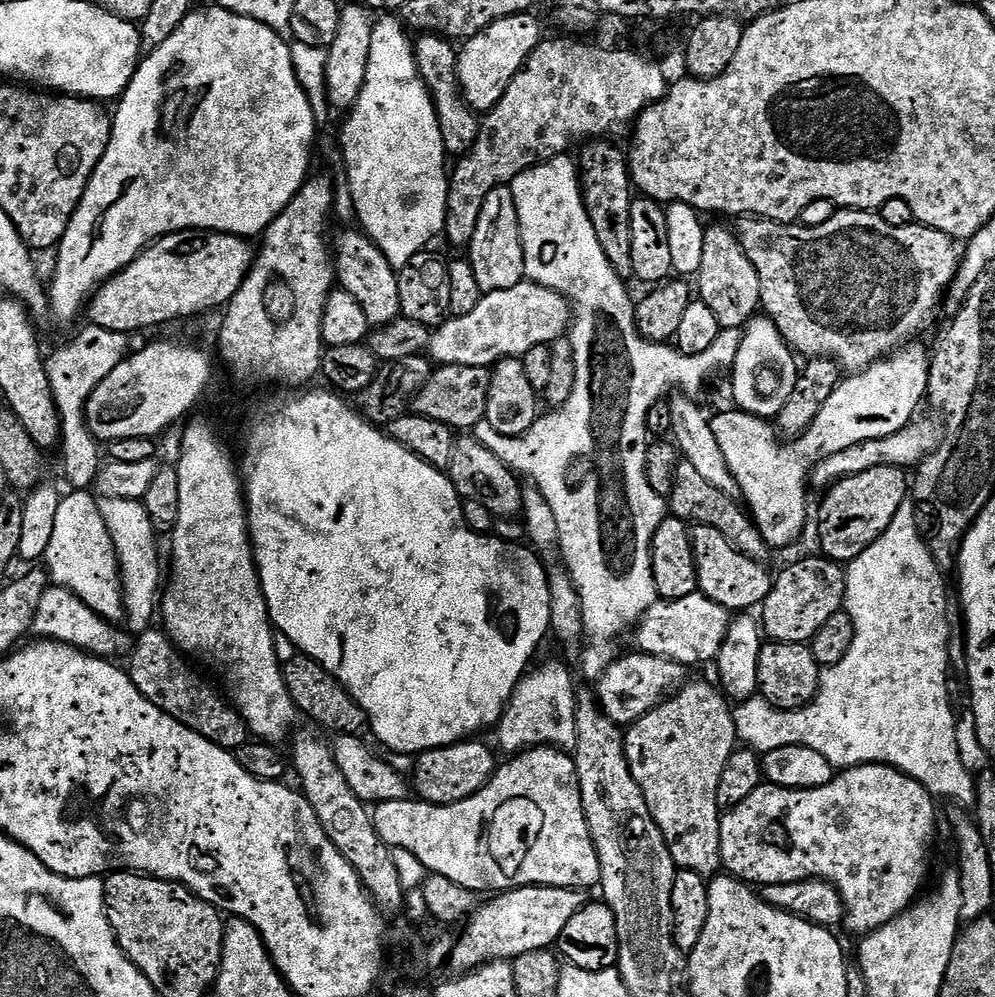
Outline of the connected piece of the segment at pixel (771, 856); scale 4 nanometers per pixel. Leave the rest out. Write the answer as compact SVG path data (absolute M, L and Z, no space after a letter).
M859 764L853 768L837 771L826 786L817 788L779 788L776 784L763 783L746 802L727 809L720 818L720 862L727 875L743 880L749 886L763 886L766 884L781 884L782 882L798 882L819 878L828 884L833 884L844 903L843 927L852 932L867 934L886 926L894 918L901 916L905 910L911 908L914 901L921 895L920 887L928 876L928 851L936 840L936 804L931 792L926 790L914 778L904 772L891 768L888 764Z

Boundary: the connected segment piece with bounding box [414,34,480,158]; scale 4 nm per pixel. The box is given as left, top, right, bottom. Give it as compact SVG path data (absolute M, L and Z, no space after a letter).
M424 34L421 40L415 41L416 65L420 77L424 79L428 92L432 95L434 110L438 118L438 126L442 130L444 151L449 157L459 158L472 149L474 142L478 142L480 120L472 107L464 101L460 93L460 79L458 78L458 52L451 39L439 34Z

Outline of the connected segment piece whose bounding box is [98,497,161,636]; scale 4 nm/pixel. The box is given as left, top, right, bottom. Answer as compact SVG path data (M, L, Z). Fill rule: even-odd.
M101 497L98 503L119 559L121 587L124 589L124 624L131 635L137 636L153 627L152 620L158 610L161 591L160 560L156 546L158 538L141 501Z

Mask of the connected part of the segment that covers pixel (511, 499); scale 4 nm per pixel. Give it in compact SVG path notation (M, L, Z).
M464 434L457 439L446 475L455 486L461 501L482 502L482 506L486 506L486 510L490 510L496 518L516 518L521 515L523 487L517 473L507 468L494 450L486 450L486 446L482 446L475 435Z

